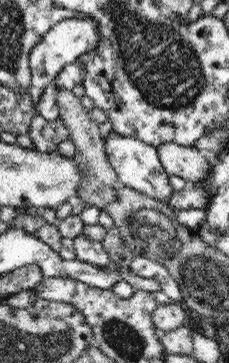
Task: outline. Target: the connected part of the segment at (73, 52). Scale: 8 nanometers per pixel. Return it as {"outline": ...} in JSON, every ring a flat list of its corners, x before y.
{"outline":[[85,17,84,19,65,19,57,23,54,27,51,27,51,29,43,35,43,39,33,46,28,57,32,75,29,95,31,96,31,100,33,100,33,105,36,105,38,97,47,86,54,85,54,79,65,65,78,61,78,57,81,54,96,48,101,38,99,22,91,19,91,17]]}

